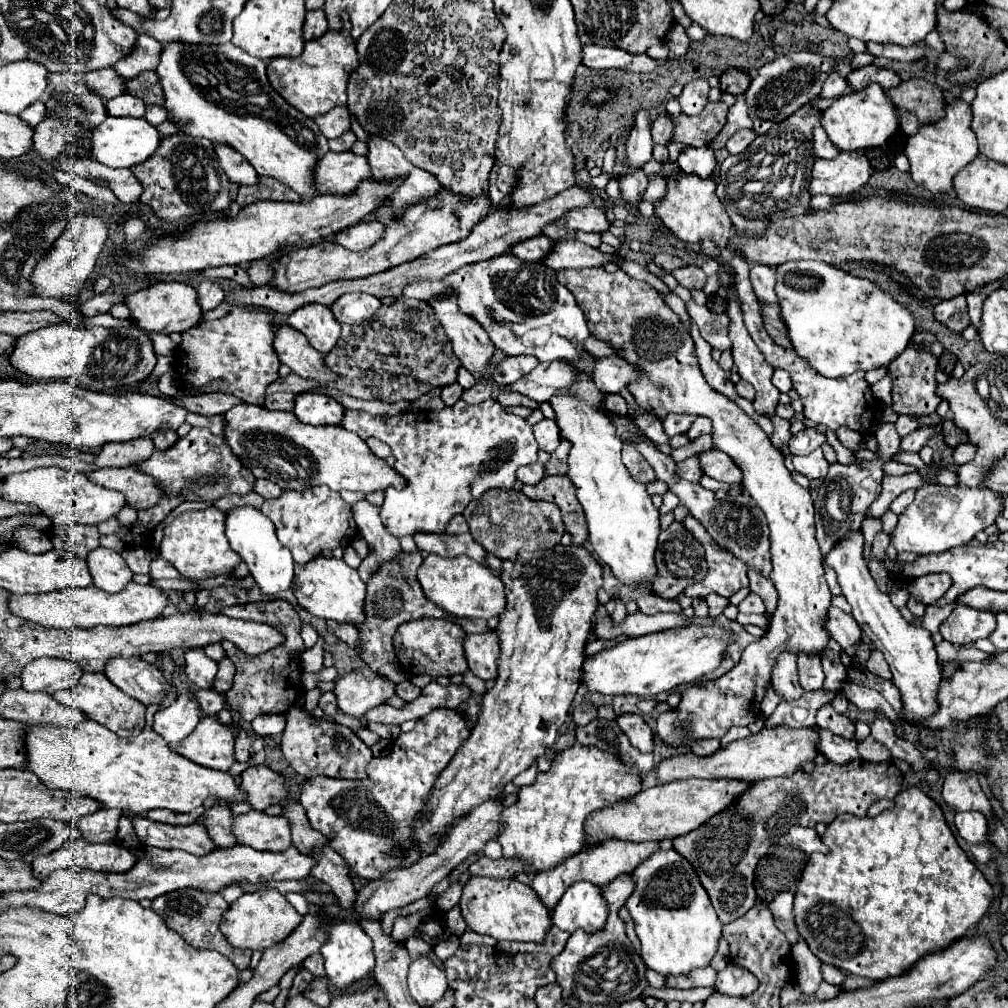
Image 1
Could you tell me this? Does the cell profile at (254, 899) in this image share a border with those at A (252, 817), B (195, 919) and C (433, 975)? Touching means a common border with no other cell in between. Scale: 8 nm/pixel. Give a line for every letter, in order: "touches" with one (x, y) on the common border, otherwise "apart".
A: apart
B: touches (226, 937)
C: apart

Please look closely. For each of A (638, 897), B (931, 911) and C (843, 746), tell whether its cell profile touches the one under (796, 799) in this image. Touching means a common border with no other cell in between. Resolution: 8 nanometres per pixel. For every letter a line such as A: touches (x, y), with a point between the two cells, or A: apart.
A: touches (699, 883)
B: touches (845, 813)
C: touches (844, 762)

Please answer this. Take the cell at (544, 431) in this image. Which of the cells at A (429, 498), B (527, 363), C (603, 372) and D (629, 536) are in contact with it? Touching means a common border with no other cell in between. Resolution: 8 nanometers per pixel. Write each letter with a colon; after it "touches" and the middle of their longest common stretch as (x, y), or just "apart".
A: touches (534, 438)
B: apart
C: apart
D: touches (558, 429)

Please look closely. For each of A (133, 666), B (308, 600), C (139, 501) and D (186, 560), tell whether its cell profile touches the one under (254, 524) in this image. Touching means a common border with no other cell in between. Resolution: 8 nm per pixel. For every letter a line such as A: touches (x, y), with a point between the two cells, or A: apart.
A: apart
B: touches (294, 576)
C: apart
D: touches (228, 541)

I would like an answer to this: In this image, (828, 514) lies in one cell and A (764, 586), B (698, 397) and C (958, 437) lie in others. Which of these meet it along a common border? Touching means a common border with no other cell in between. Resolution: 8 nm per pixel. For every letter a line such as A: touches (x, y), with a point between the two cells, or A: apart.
A: apart
B: touches (815, 531)
C: apart

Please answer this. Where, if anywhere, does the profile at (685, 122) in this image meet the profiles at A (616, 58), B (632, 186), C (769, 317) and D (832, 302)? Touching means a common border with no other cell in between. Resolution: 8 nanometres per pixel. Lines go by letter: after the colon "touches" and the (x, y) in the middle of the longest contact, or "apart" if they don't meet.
A: apart
B: apart
C: apart
D: apart

